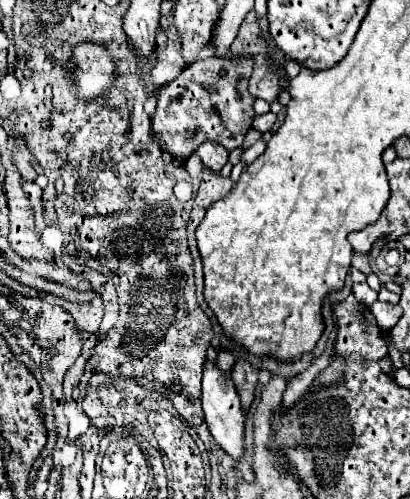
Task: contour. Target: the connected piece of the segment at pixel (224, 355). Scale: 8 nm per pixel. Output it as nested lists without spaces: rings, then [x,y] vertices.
[[[220,350],[218,352],[218,360],[216,360],[216,366],[224,372],[224,374],[230,374],[230,370],[232,370],[232,366],[234,366],[234,356],[232,354],[228,354],[228,352],[224,352],[224,350]]]

